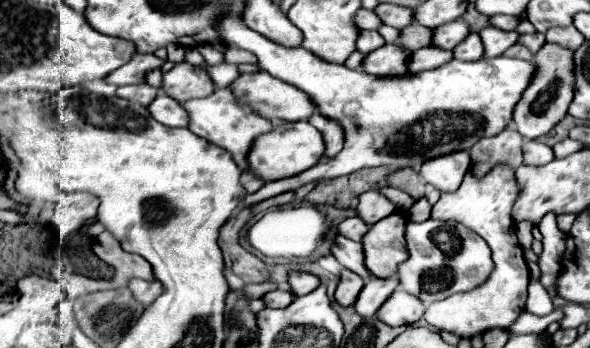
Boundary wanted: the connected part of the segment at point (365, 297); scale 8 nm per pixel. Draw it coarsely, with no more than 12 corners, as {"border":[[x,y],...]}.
{"border":[[372,278],[356,298],[360,316],[374,316],[398,278]]}

